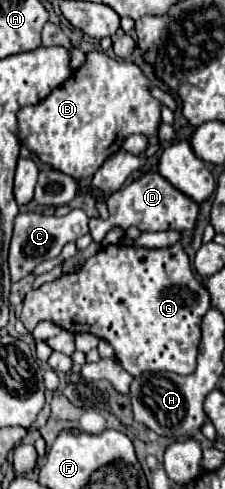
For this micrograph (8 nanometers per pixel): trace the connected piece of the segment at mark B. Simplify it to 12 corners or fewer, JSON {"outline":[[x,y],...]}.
{"outline":[[91,50],[17,112],[43,164],[89,178],[161,102],[135,62]]}

